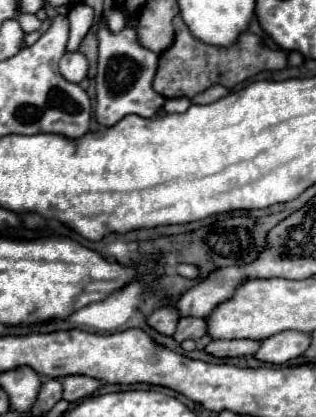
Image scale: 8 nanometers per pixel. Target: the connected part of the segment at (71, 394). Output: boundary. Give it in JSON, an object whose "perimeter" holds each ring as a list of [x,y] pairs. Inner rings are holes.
{"perimeter":[[[70,375],[62,379],[62,399],[66,401],[80,401],[92,395],[100,387],[100,381],[84,375]]]}

